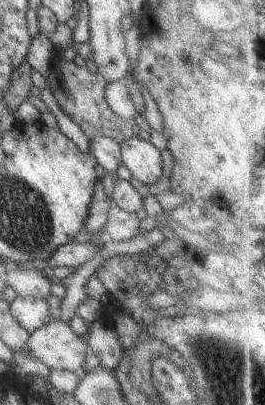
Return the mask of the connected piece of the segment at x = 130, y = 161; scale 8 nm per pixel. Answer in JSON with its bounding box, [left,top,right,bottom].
[119,137,162,187]

